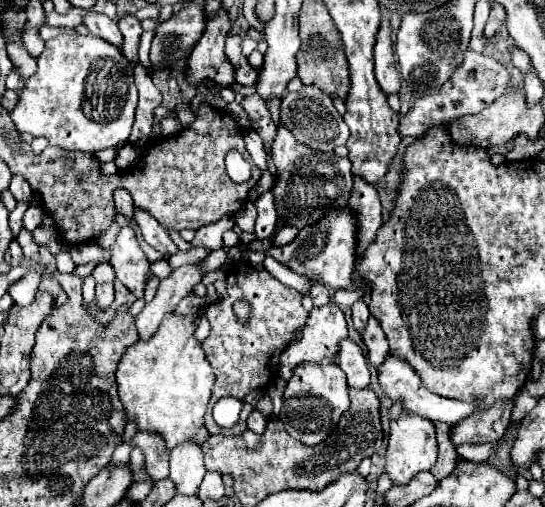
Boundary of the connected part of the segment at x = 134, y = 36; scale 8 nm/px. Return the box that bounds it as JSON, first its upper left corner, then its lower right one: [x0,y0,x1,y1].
[119,16,143,52]

